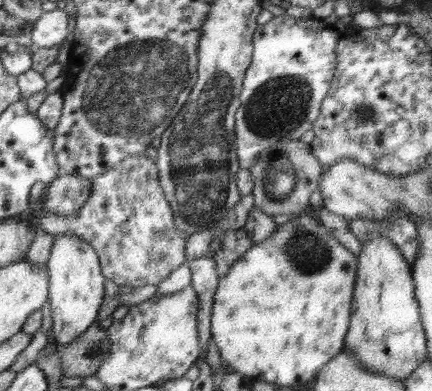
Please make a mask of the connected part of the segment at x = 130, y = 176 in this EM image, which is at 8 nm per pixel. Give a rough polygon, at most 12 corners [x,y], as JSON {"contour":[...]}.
{"contour":[[152,151],[91,179],[71,232],[119,287],[157,286],[186,263]]}

